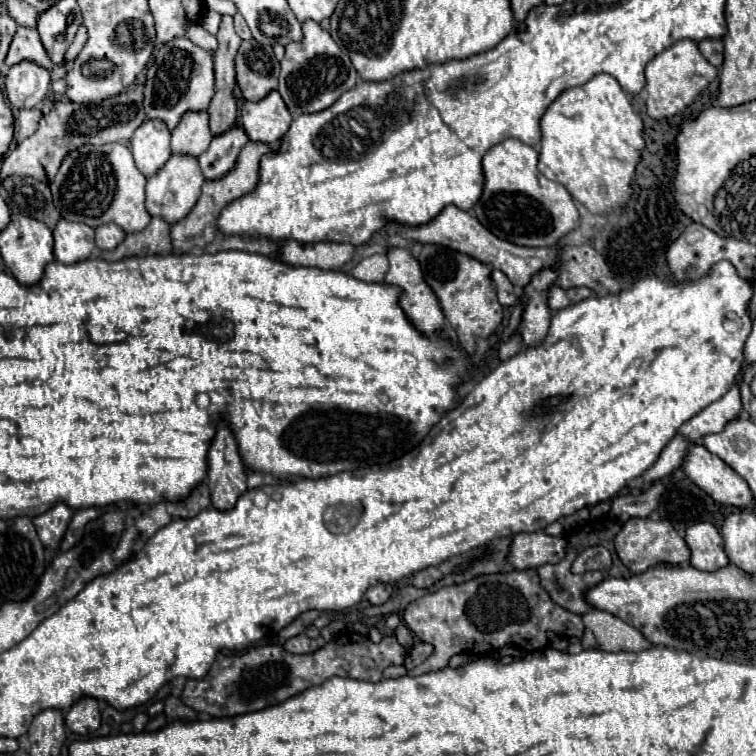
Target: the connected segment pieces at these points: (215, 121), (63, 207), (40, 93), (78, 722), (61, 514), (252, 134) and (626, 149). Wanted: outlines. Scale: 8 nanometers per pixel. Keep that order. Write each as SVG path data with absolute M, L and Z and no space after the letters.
M223 16L217 32L219 48L215 52L215 96L207 108L209 128L213 134L229 130L237 122L237 96L235 96L235 54L241 38L233 30L233 16Z
M121 142L103 144L103 146L83 144L83 146L75 148L75 150L71 150L65 156L65 160L63 160L63 164L61 164L55 180L49 186L51 186L51 192L53 192L53 204L55 204L55 208L69 222L89 224L91 228L97 228L97 226L107 224L107 222L115 222L125 232L143 230L151 222L151 214L145 208L145 174L135 166L131 148L125 146L125 144L121 144Z
M21 60L19 64L13 64L5 76L5 92L11 106L15 108L37 106L47 96L49 86L49 70L31 60Z
M81 698L79 702L75 702L67 714L65 714L65 724L69 730L77 732L77 734L91 734L99 728L101 724L101 714L99 714L99 704L95 698Z
M59 502L53 508L49 508L47 512L35 516L33 524L37 528L37 534L41 536L41 542L49 548L57 548L71 516L73 516L73 510L63 502Z
M271 90L257 102L243 102L239 122L249 140L273 144L281 140L291 124L291 114L277 90Z
M597 74L589 82L581 86L573 86L563 90L555 102L549 104L541 118L541 150L539 150L539 172L553 180L563 184L573 198L577 198L581 204L589 208L589 212L611 212L617 206L623 206L631 194L631 178L635 172L635 166L639 162L641 150L645 146L645 140L641 136L643 122L633 112L627 96L623 94L617 80L609 74Z

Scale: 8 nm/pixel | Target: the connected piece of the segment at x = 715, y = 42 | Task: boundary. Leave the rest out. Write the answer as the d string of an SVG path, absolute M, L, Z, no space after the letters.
M707 38L699 42L699 50L701 54L715 66L719 68L723 62L723 42L719 38Z

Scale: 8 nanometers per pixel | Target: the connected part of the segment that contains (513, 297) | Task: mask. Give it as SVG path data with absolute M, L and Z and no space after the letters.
M493 270L491 272L491 280L495 284L497 298L499 298L501 306L515 306L517 304L517 294L515 294L515 286L509 282L509 278L503 272Z

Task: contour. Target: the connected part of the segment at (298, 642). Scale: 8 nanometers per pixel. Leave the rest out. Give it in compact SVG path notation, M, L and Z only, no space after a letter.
M297 634L297 636L289 638L283 646L291 654L309 654L313 650L313 640L307 638L305 634Z

